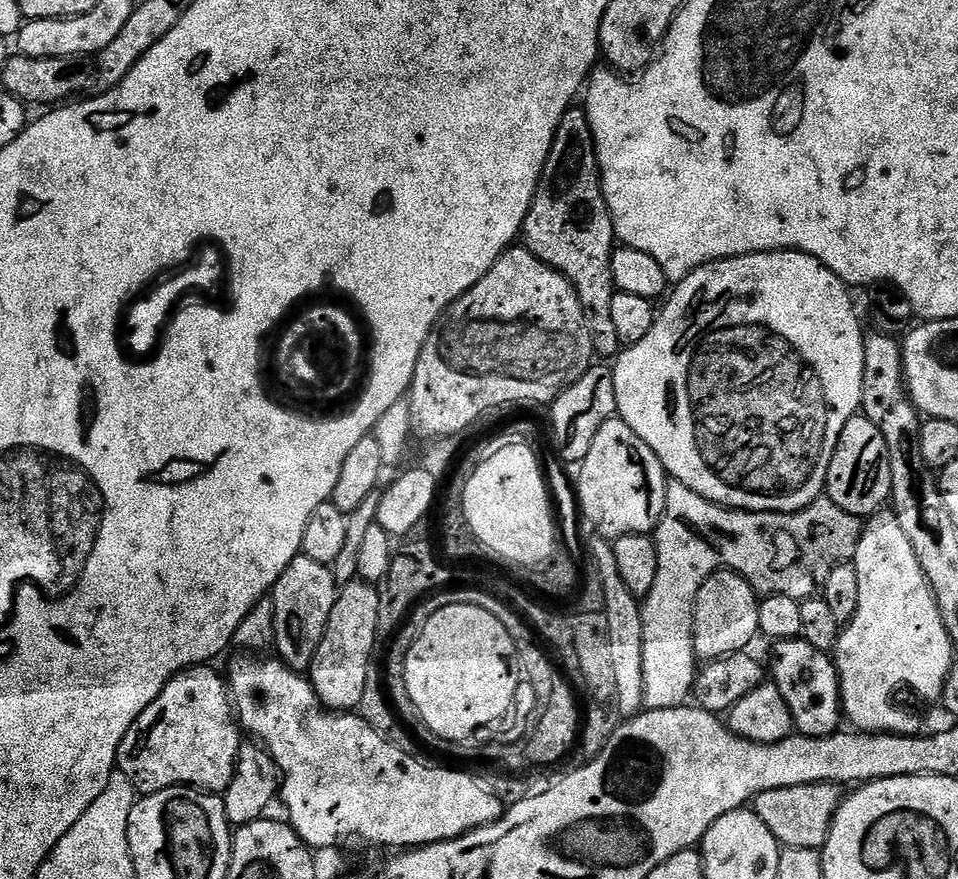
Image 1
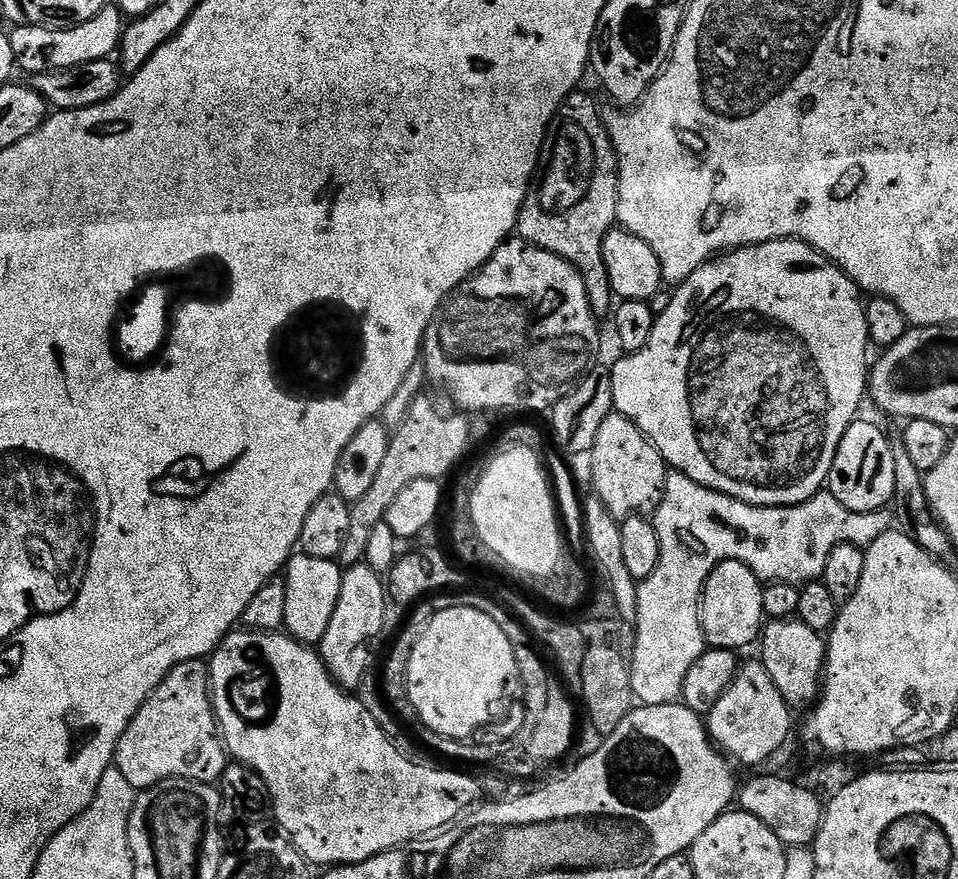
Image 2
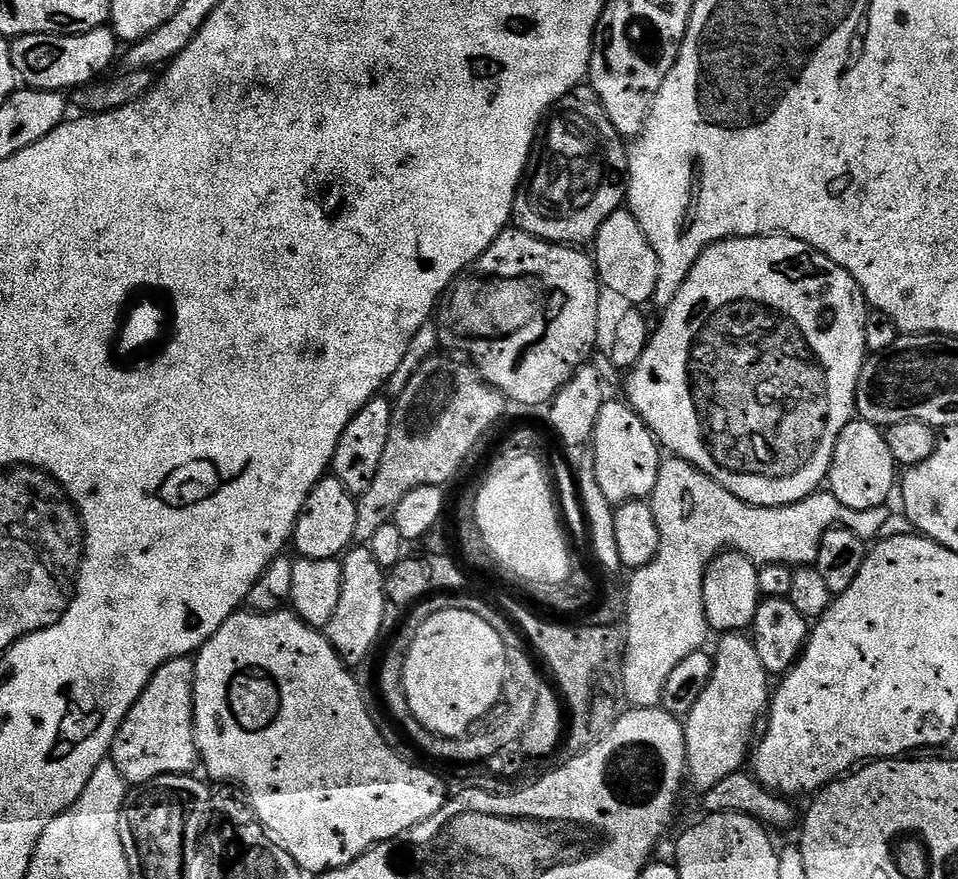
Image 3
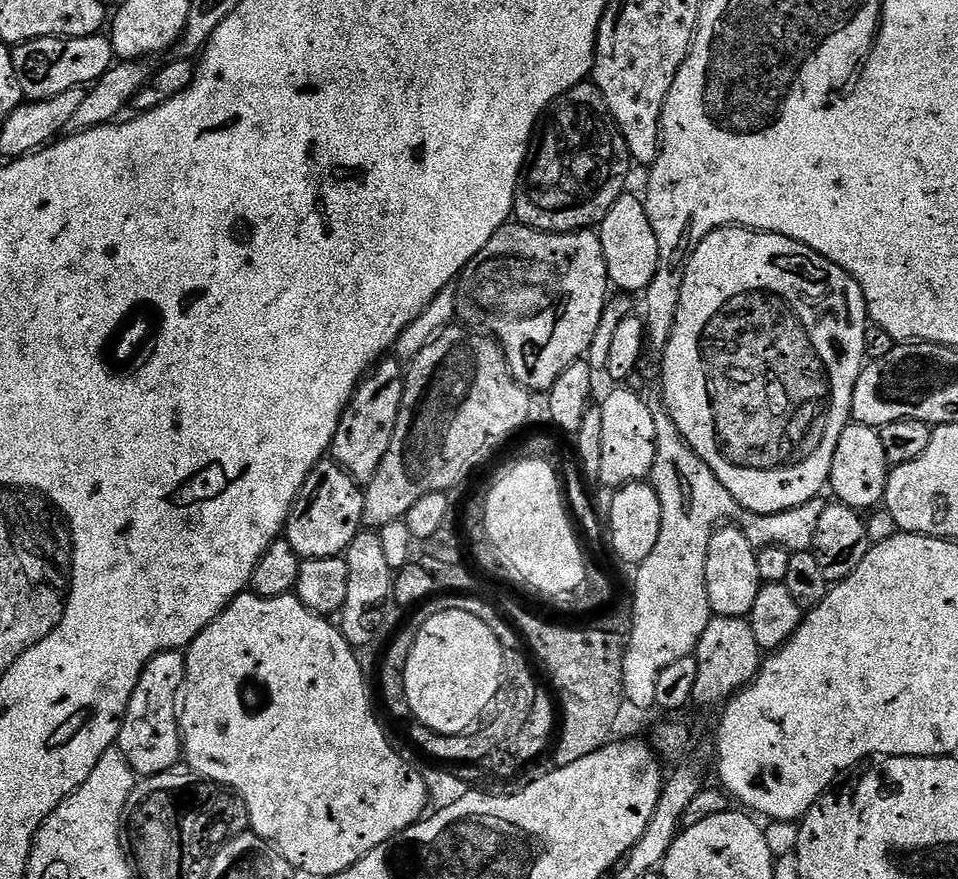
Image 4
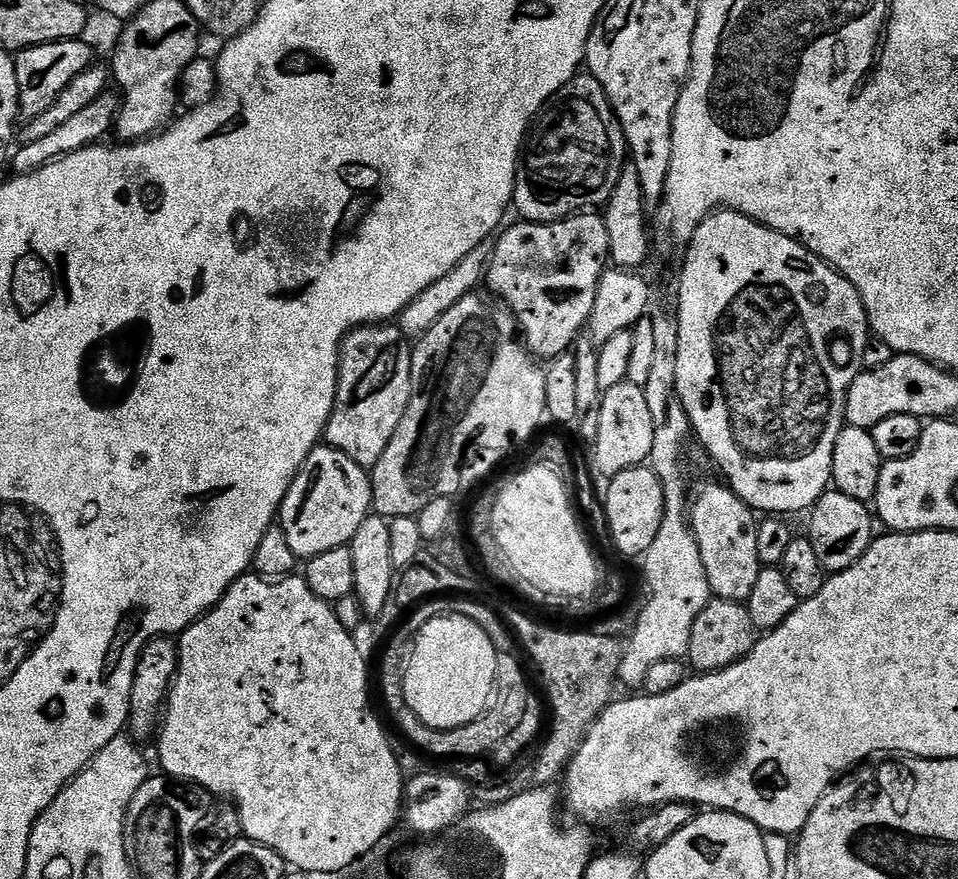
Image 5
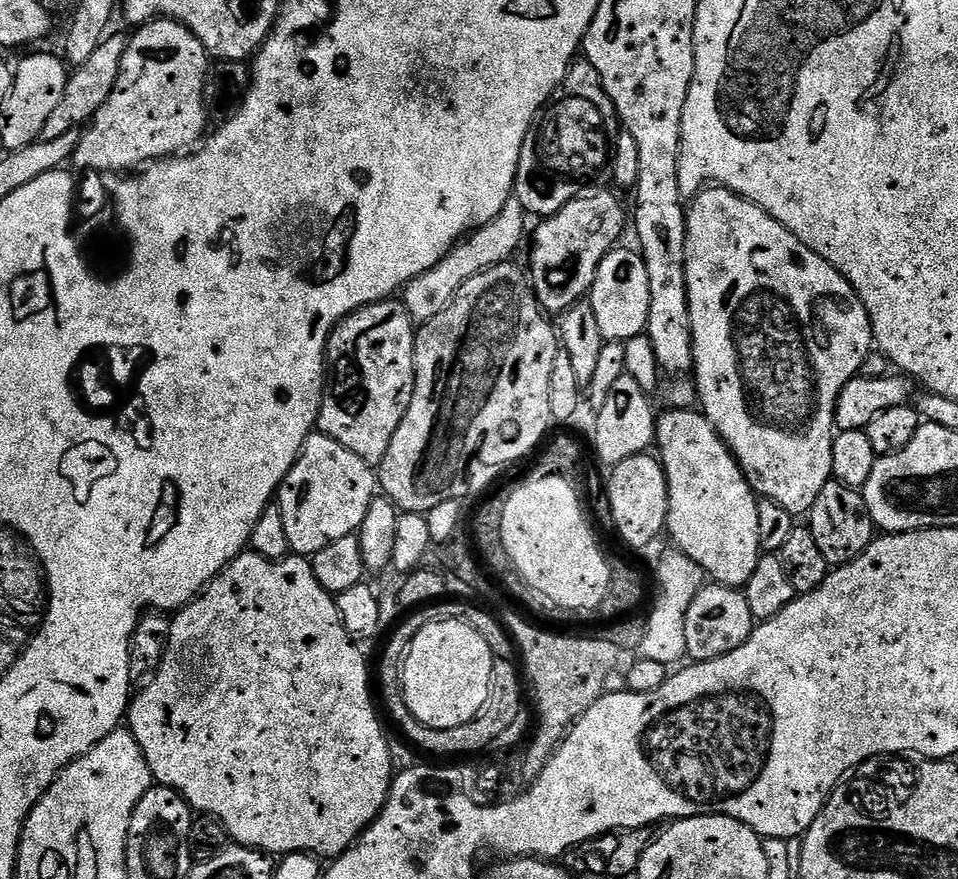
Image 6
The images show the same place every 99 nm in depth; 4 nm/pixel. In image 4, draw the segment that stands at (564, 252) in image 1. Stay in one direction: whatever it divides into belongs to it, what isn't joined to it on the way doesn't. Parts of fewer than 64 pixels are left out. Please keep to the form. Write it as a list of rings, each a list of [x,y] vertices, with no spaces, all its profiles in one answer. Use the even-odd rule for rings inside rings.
[[[585,82],[562,94],[545,110],[532,133],[528,158],[516,184],[514,216],[519,223],[540,232],[578,232],[592,230],[610,214],[610,206],[623,196],[628,184],[628,171],[634,161],[628,152],[620,127],[614,122],[595,83]]]

